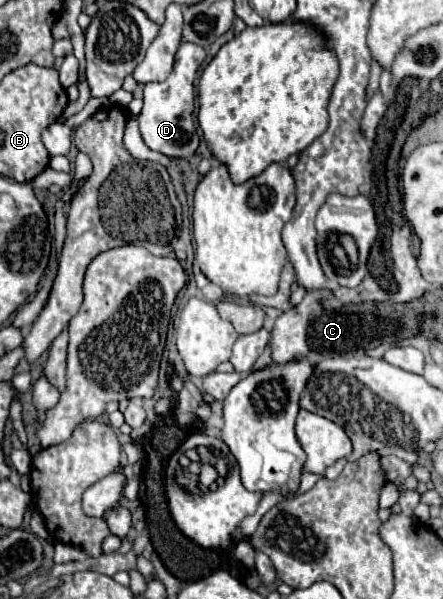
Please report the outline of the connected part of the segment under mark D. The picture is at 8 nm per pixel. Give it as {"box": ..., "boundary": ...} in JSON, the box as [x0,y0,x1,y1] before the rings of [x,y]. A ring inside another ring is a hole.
{"box":[138,42,206,158],"boundary":[[[182,42],[176,52],[172,74],[164,82],[148,82],[144,86],[144,108],[138,116],[138,126],[148,148],[166,154],[170,158],[190,158],[196,152],[200,136],[196,132],[194,118],[192,118],[194,80],[204,58],[206,58],[206,48],[198,44]]]}

